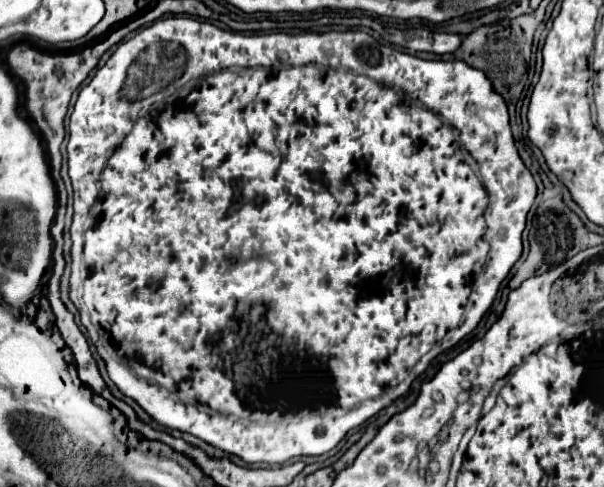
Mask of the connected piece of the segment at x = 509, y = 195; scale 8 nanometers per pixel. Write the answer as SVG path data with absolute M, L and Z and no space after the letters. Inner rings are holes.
M190 17L160 19L154 25L140 30L130 41L120 43L118 49L112 53L110 61L102 69L98 69L96 75L92 77L90 85L86 85L80 91L78 101L74 105L74 113L70 115L68 173L70 173L70 179L72 179L72 187L74 187L74 217L72 217L72 227L70 227L70 239L72 239L70 301L80 311L81 323L84 323L84 327L88 329L90 339L96 345L98 355L104 359L110 381L120 389L122 395L132 397L156 423L160 423L168 429L178 429L178 431L190 433L190 435L206 441L208 445L212 445L212 447L216 447L216 449L220 449L228 455L240 457L244 463L249 465L246 469L274 469L274 467L284 467L284 465L290 465L290 463L296 463L296 461L305 463L303 461L305 456L324 455L330 449L334 449L350 429L360 427L369 418L385 408L388 403L392 403L398 397L405 395L410 390L412 382L427 370L434 358L458 344L464 338L464 335L468 335L480 323L482 315L492 305L500 283L506 279L506 275L510 273L510 269L514 267L514 263L522 255L522 231L526 227L526 215L528 215L536 197L534 177L526 169L526 165L522 163L522 159L516 151L516 145L514 145L512 129L510 129L510 123L508 123L508 107L506 107L504 99L492 89L492 83L488 81L488 77L484 73L466 65L464 61L424 61L424 59L418 59L418 57L412 57L408 53L392 49L389 45L380 45L378 41L370 39L368 33L362 33L362 31L344 31L344 33L328 31L328 33L320 33L320 35L308 31L295 33L276 31L244 35L244 33L218 29L212 23L202 23L202 21L196 21L196 19L190 19ZM296 63L316 65L316 71L300 71L306 65L296 65ZM182 73L208 73L208 77L180 77ZM462 145L466 145L466 151L478 163L482 183L480 183L478 175L474 173L474 169L464 161ZM486 237L488 237L488 245L490 245L488 261L486 261ZM114 353L122 355L128 363L136 361L138 369L140 369L140 363L144 363L146 367L150 367L150 373L140 375L138 371L132 371L128 365L120 363Z

